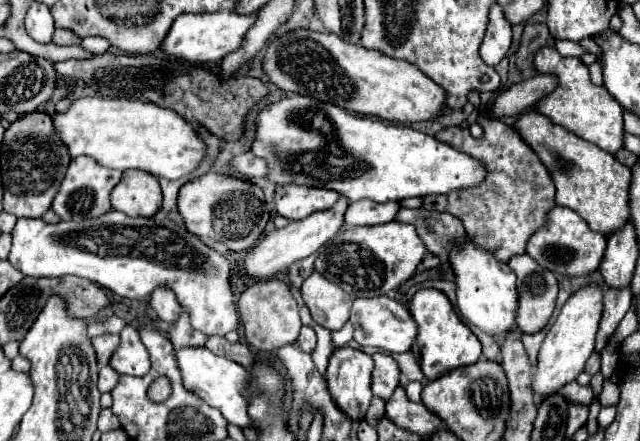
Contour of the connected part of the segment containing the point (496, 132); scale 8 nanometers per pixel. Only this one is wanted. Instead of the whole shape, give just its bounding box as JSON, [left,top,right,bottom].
[423,119,555,263]

